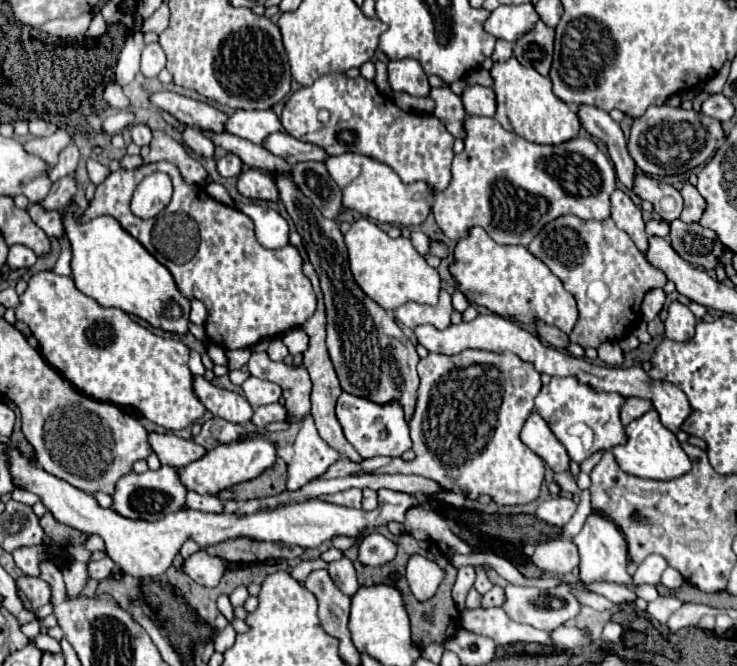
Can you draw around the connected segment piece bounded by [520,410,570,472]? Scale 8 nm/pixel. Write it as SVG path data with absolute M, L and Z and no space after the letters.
M536 410L528 416L520 438L554 472L566 472L568 470L570 456L566 454L566 448L558 442L558 438L552 434L552 430L544 422L544 418L540 414L536 414Z

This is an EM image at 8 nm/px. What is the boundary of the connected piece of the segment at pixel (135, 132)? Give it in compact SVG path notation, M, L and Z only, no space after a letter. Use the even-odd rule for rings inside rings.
M136 124L130 130L130 134L132 134L132 142L138 146L148 146L152 140L152 130L146 124Z

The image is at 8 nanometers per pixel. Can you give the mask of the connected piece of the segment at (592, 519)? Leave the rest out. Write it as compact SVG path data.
M590 514L582 532L572 538L572 542L578 548L580 554L580 582L582 584L592 584L592 582L614 582L614 584L632 584L632 576L626 572L628 566L628 550L626 550L626 540L618 526L600 516L600 514Z

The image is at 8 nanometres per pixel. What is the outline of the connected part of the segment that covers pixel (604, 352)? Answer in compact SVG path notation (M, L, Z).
M604 342L598 348L598 358L610 366L622 366L624 364L624 352L616 342Z

